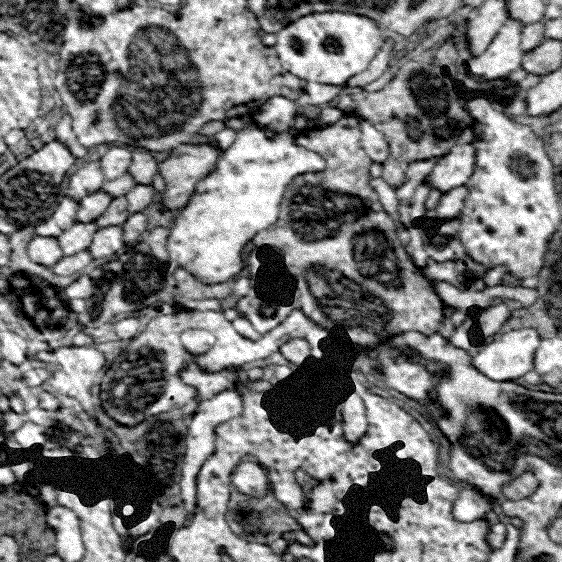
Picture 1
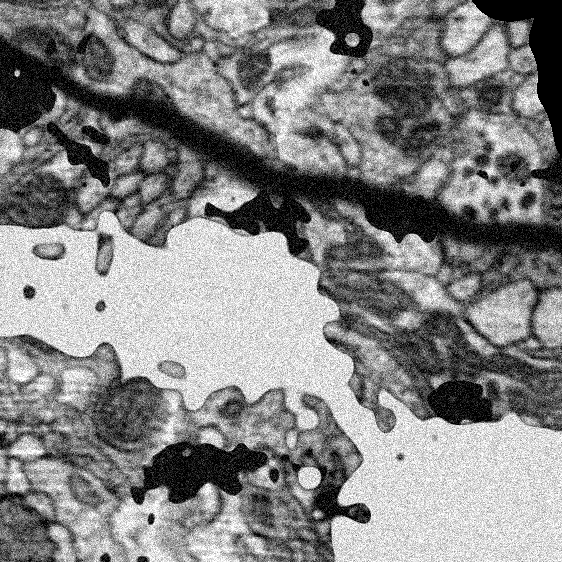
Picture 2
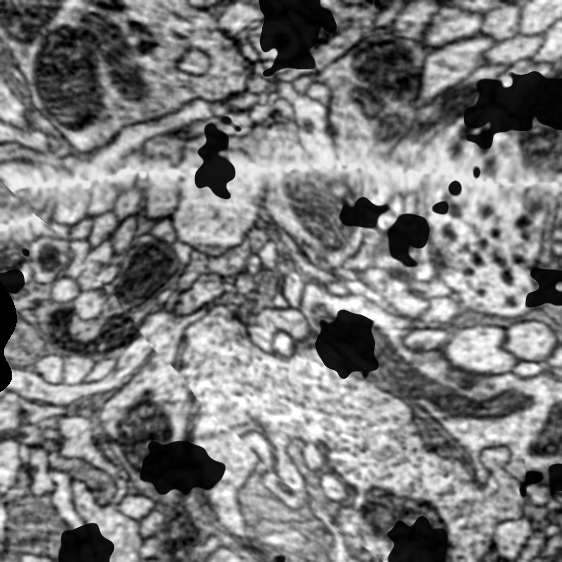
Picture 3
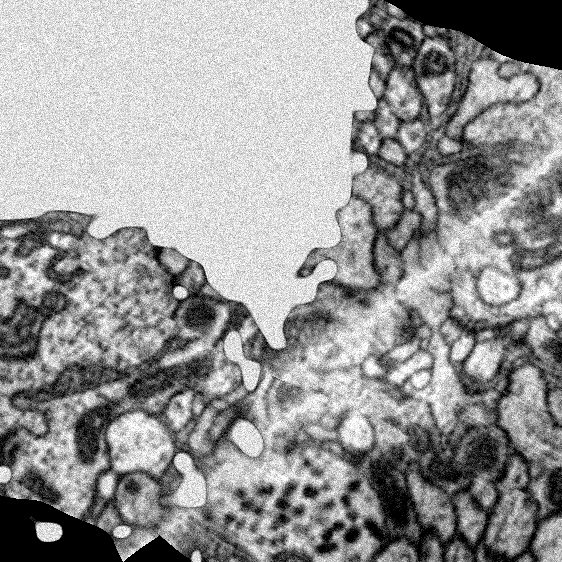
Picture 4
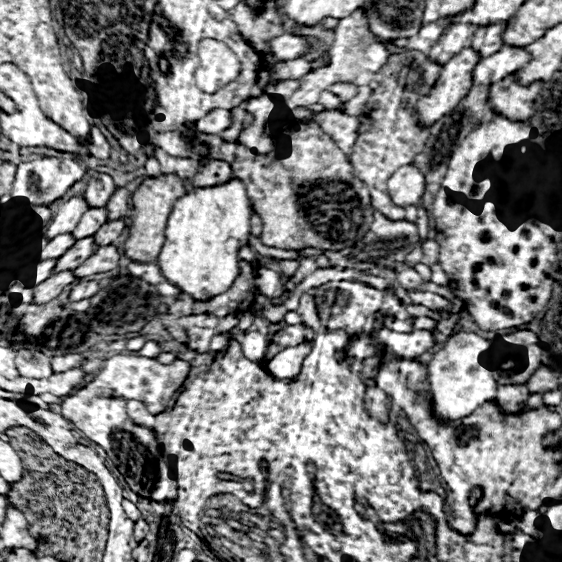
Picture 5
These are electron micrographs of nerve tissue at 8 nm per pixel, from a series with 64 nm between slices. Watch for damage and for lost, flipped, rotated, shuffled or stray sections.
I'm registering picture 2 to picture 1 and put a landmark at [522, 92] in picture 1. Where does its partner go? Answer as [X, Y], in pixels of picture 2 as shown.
[514, 89]

